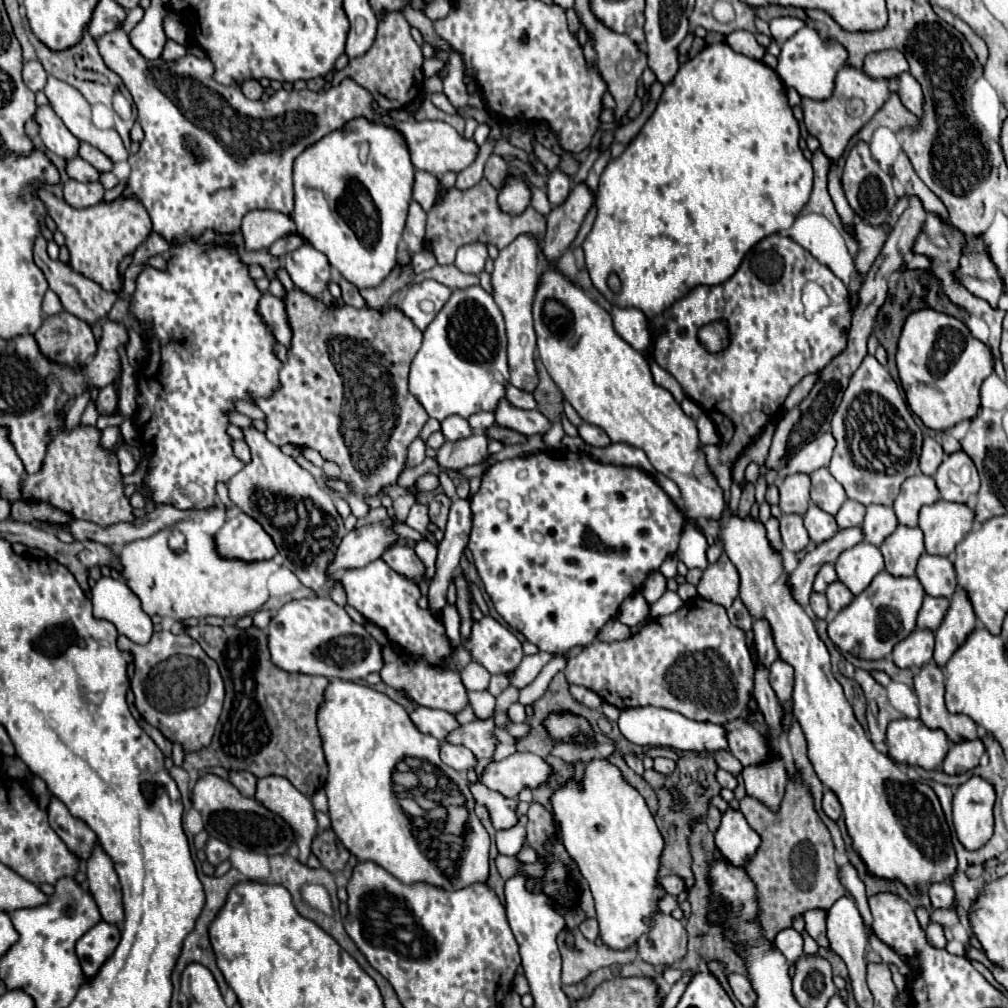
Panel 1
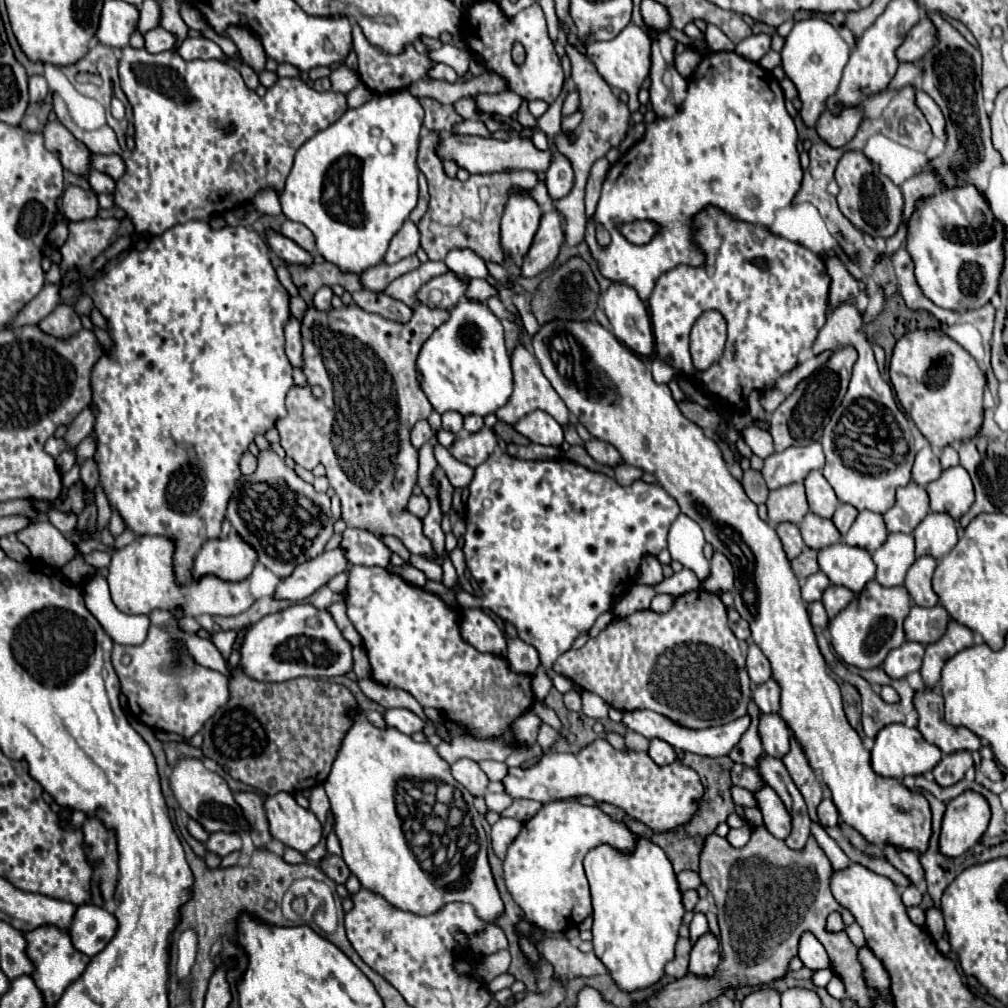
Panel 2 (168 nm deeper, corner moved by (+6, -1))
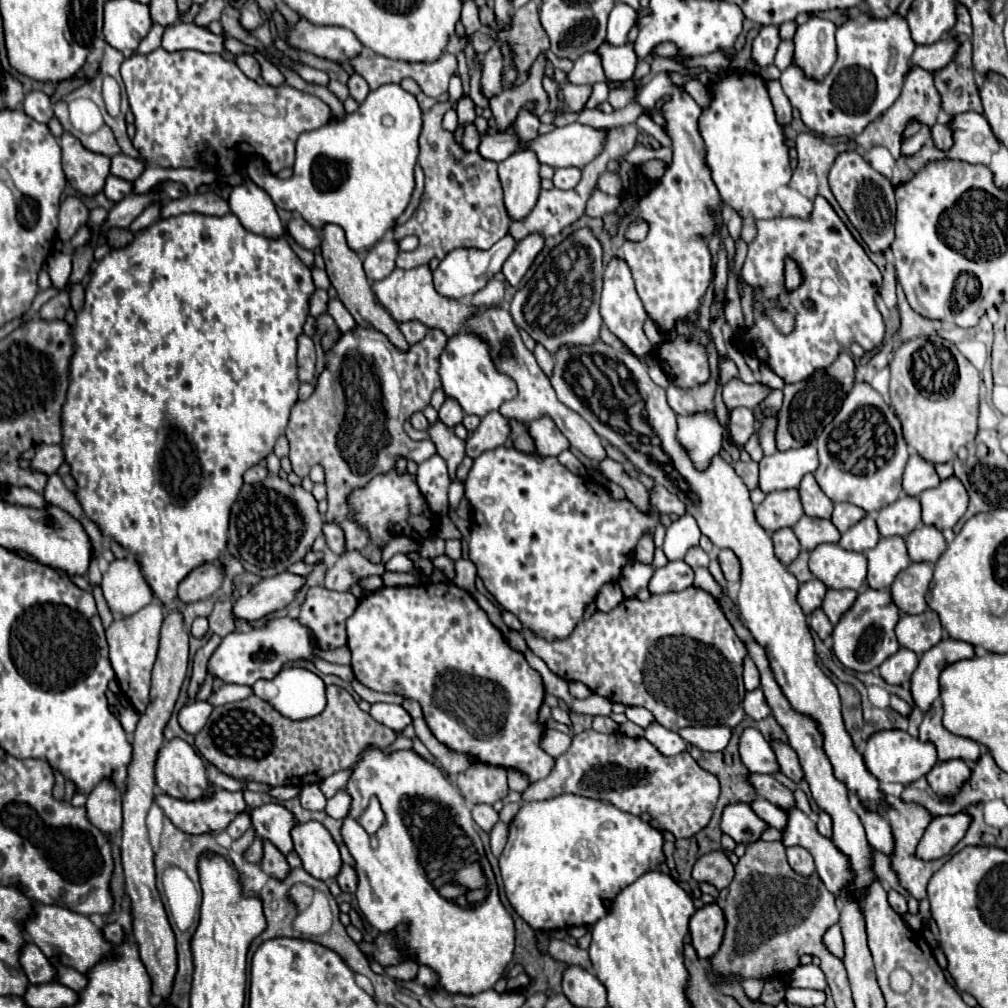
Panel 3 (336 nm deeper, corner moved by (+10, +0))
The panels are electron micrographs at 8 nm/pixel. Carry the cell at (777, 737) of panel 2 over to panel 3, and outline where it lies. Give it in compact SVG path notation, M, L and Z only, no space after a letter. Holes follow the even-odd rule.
M770 740L770 746L776 754L776 760L778 760L778 766L780 766L780 772L788 778L792 778L794 782L800 782L804 778L804 772L798 764L798 758L796 758L796 752L786 744L786 742L780 742L780 740Z

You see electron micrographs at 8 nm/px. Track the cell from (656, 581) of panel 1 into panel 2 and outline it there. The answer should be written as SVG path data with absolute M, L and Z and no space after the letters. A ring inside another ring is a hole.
M646 555L642 559L642 565L640 565L640 571L638 571L638 583L644 583L644 585L656 585L664 579L662 575L662 565L660 561L654 557L654 555Z

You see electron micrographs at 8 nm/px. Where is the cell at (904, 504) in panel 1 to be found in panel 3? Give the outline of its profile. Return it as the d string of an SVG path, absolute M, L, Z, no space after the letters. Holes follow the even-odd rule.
M902 494L896 502L884 506L884 510L880 510L876 516L876 524L882 536L906 536L920 522L920 502L916 496L908 494Z

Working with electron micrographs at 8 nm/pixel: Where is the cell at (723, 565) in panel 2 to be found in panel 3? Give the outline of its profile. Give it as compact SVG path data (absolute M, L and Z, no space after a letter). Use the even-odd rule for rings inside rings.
M720 550L718 562L720 562L720 568L724 572L724 578L730 584L736 584L740 580L740 564L736 562L736 556L732 554L732 550Z

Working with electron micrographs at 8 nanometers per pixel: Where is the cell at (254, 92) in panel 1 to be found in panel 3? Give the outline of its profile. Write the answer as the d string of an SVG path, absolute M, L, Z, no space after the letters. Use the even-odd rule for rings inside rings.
M238 54L234 62L250 80L256 80L260 76L260 64L250 54Z

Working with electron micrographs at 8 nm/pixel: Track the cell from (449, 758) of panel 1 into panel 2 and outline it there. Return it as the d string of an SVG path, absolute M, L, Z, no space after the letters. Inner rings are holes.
M458 759L452 765L452 775L474 797L482 797L486 793L486 789L488 789L488 777L486 777L486 773L472 759Z

